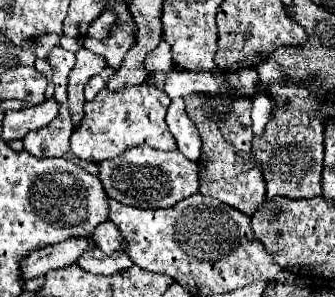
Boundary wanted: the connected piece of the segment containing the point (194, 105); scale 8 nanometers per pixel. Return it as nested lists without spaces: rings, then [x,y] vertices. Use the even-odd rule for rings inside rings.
[[[189,94],[183,98],[185,100],[185,112],[187,116],[195,122],[203,148],[201,148],[201,158],[199,158],[199,180],[201,188],[199,192],[205,196],[213,196],[221,200],[223,204],[229,204],[245,214],[253,214],[257,204],[265,198],[265,178],[263,178],[263,168],[253,156],[253,132],[251,132],[251,98],[233,98],[231,112],[227,118],[217,120],[211,116],[211,100],[205,98],[203,94]]]

